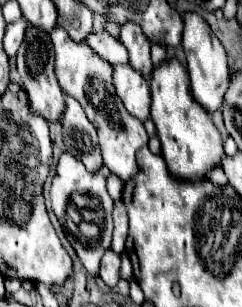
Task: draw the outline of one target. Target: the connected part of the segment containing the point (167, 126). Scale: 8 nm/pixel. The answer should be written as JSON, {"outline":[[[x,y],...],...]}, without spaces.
{"outline":[[[176,57],[166,59],[154,67],[150,77],[150,91],[152,119],[162,141],[162,157],[168,159],[168,167],[172,167],[172,171],[176,171],[176,175],[182,179],[200,179],[200,175],[206,175],[214,165],[220,163],[224,155],[224,143],[206,109],[192,95],[186,67],[182,67]]]}

